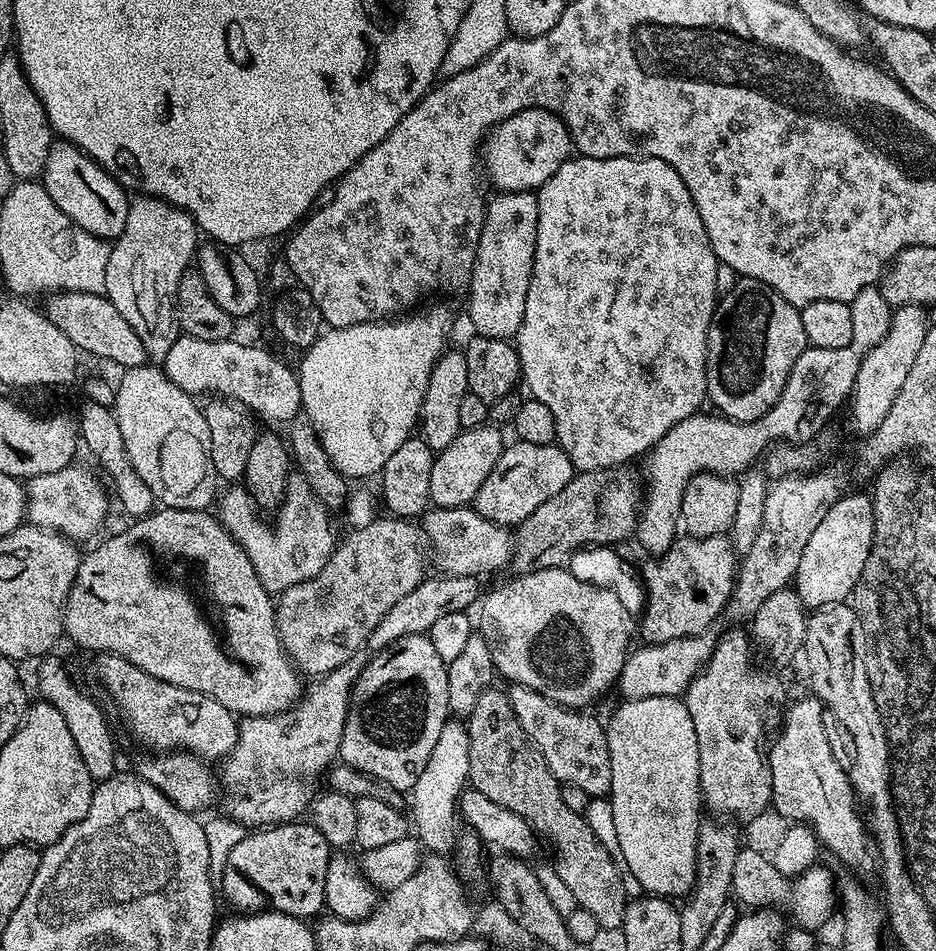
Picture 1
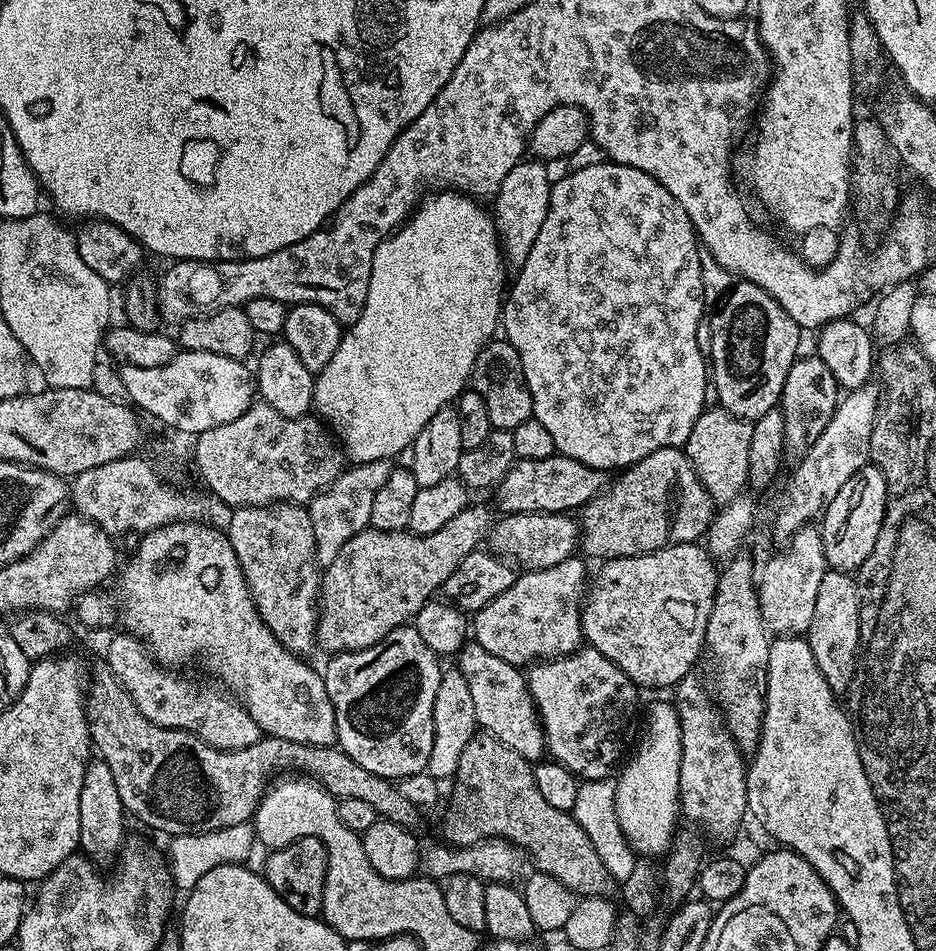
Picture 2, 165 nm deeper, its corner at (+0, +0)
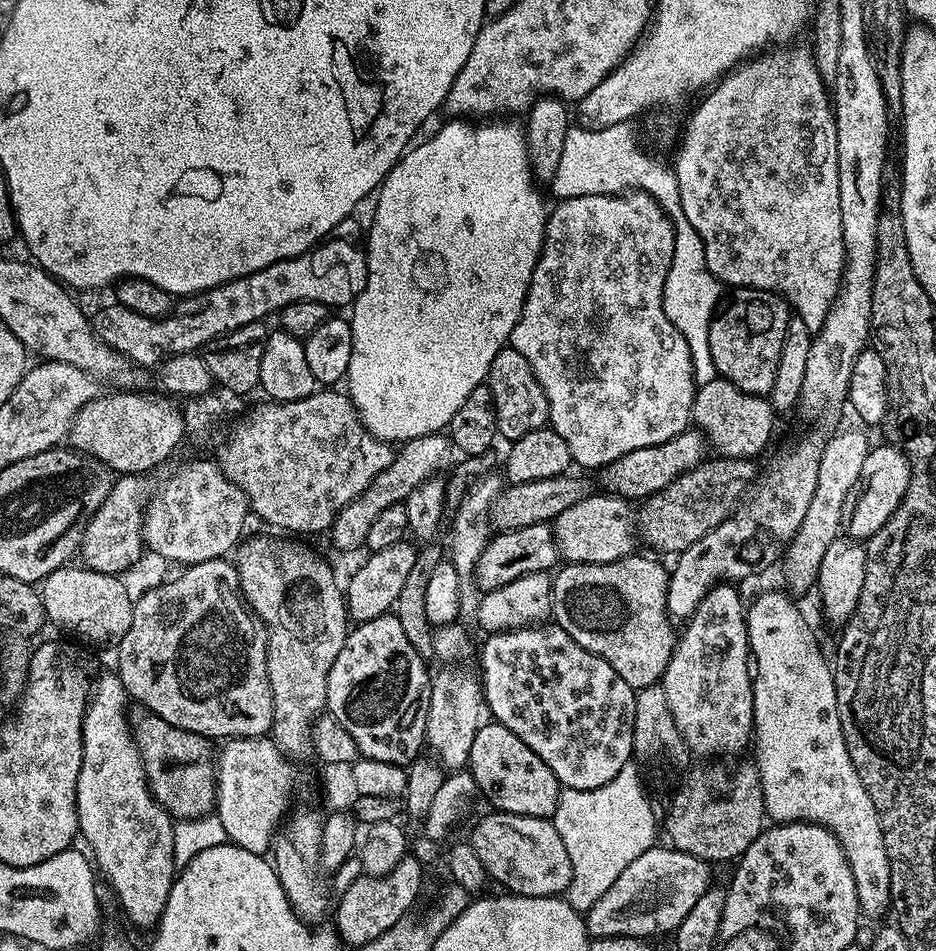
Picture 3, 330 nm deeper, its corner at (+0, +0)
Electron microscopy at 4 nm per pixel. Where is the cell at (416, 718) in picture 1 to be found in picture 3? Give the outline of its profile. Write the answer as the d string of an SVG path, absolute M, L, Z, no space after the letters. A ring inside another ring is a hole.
M385 614L357 623L349 631L346 642L330 666L327 711L354 738L357 753L365 760L390 762L408 766L421 755L427 734L427 707L430 706L432 681L425 657L410 646L395 614Z

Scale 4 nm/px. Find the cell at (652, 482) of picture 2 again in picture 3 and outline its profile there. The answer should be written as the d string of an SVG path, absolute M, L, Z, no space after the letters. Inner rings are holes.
M748 458L712 459L705 459L694 470L683 472L677 480L670 482L670 486L666 486L666 490L643 501L641 508L644 509L638 512L638 532L643 543L645 540L660 552L679 554L694 546L698 538L710 534L710 530L736 511L757 479L758 471L752 465L755 463Z

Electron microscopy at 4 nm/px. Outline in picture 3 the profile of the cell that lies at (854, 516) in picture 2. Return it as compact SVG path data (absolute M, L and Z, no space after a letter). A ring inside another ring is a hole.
M888 444L882 445L881 448L869 447L866 462L862 462L863 480L846 516L846 532L851 539L866 542L878 530L882 530L882 526L894 514L894 510L898 510L910 486L912 467L908 465L907 456L899 447Z

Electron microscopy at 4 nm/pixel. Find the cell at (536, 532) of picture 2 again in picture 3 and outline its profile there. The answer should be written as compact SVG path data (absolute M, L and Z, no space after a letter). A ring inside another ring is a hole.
M593 494L570 506L570 510L562 510L554 521L557 553L569 564L609 564L625 560L637 551L636 540L638 544L638 516L632 508L622 496Z

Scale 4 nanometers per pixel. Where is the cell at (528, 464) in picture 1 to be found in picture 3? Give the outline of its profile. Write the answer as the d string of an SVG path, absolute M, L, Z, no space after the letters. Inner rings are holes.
M689 426L682 434L662 442L658 446L630 450L630 454L622 454L622 458L611 460L599 469L600 484L610 496L622 496L629 502L643 502L649 496L658 494L677 480L683 472L694 470L704 463L709 455L710 445L703 432ZM708 452L708 453L707 453ZM637 500L637 501L636 501Z

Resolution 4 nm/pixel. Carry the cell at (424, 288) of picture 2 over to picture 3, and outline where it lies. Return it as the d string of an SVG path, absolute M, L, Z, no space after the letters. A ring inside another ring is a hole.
M464 118L449 119L449 124L442 125L436 136L422 141L420 145L417 143L409 147L378 189L375 197L376 213L373 214L372 225L368 228L364 288L350 305L354 350L350 354L346 377L346 394L351 398L364 428L375 440L385 440L393 446L402 446L407 440L443 433L454 414L458 414L462 402L466 402L466 398L470 398L470 394L474 394L474 390L487 381L490 362L494 362L494 358L498 358L501 350L511 341L512 331L526 302L540 251L544 249L544 232L548 229L550 211L550 204L544 201L544 196L540 193L541 185L532 175L525 129L521 125L519 128L512 120L515 119L496 118L491 122L476 123Z

